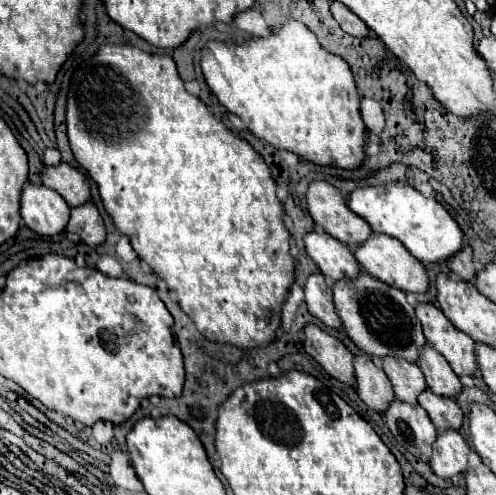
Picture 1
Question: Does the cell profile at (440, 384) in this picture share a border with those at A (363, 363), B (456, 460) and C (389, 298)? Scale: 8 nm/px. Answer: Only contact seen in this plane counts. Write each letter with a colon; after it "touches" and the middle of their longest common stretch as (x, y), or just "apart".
A: apart
B: apart
C: touches (418, 351)

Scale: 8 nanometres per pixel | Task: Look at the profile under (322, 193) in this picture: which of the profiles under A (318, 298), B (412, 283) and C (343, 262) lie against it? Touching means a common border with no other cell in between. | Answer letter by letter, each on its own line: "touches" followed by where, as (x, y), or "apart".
A: apart
B: touches (362, 241)
C: touches (334, 237)

